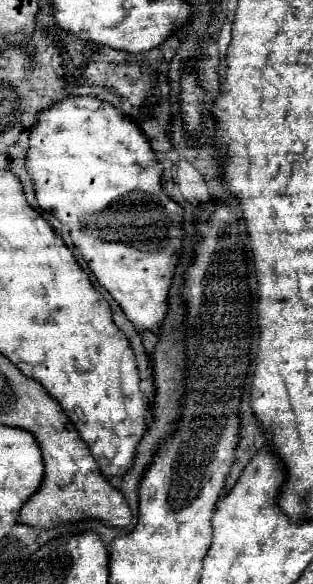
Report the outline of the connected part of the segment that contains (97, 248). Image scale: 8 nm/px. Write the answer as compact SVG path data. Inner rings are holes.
M70 96L70 98L62 100L62 102L58 102L56 106L52 106L52 108L48 108L48 110L38 114L38 124L30 130L30 148L28 148L28 154L26 154L26 168L28 168L28 174L32 176L32 182L34 182L34 188L36 188L38 206L44 212L50 212L62 224L68 226L72 244L80 250L82 258L88 262L88 268L94 272L98 284L104 286L112 294L112 298L120 304L120 308L124 310L126 318L134 324L134 328L138 332L150 330L152 334L156 334L162 328L164 316L168 312L170 284L172 284L174 268L180 262L180 254L182 254L182 222L184 222L184 214L182 214L182 208L162 188L162 164L158 162L154 150L150 148L148 138L140 132L140 128L126 114L122 114L112 104L108 104L104 100L98 100L94 96L80 96L80 98Z

